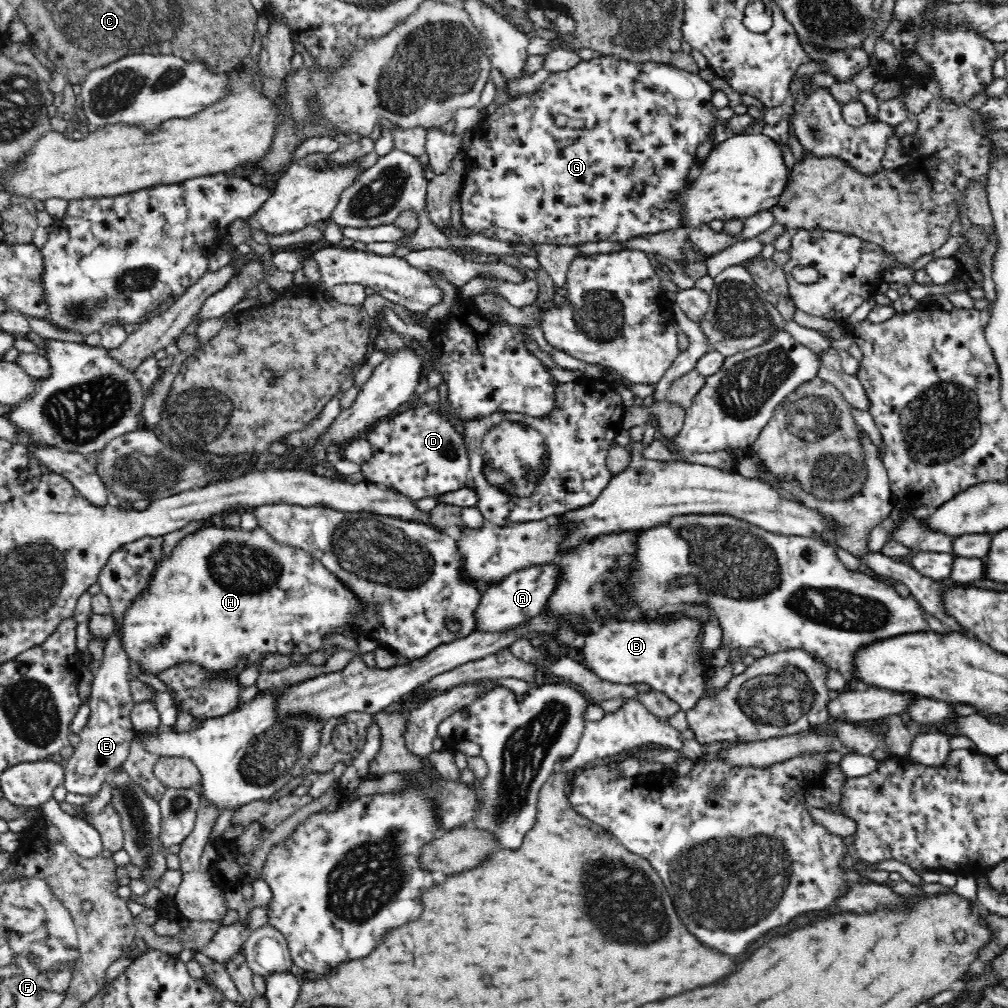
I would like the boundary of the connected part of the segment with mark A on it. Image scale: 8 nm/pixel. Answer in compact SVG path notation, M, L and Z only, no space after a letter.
M558 564L530 568L510 575L503 583L482 590L479 603L473 612L473 632L502 634L534 620L545 608L546 601L557 581Z

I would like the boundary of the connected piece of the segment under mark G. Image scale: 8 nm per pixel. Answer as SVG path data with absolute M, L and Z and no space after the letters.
M584 55L581 61L563 72L552 73L550 77L534 92L516 96L496 108L493 113L482 117L477 125L471 128L471 140L465 152L465 177L463 188L460 190L460 205L462 210L462 228L468 234L482 235L500 242L510 244L524 244L524 246L538 246L538 244L554 244L556 246L580 246L588 242L602 242L609 240L622 243L635 239L636 236L660 234L660 232L675 231L685 228L687 217L684 212L683 195L690 182L690 168L696 164L696 150L704 142L708 142L718 126L716 107L712 96L714 88L710 82L699 74L680 70L671 63L655 63L618 59L614 56L598 58Z

